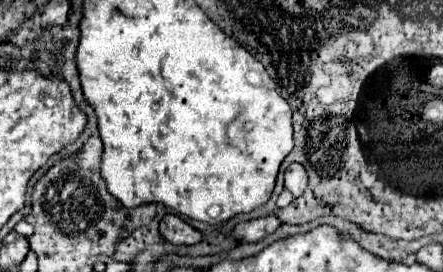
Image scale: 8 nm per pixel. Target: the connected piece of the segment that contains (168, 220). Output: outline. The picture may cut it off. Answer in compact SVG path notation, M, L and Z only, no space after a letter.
M168 214L162 218L160 234L174 244L194 244L200 240L200 232L194 230L192 226L188 226L184 220L178 220L178 216L174 216L174 214Z

